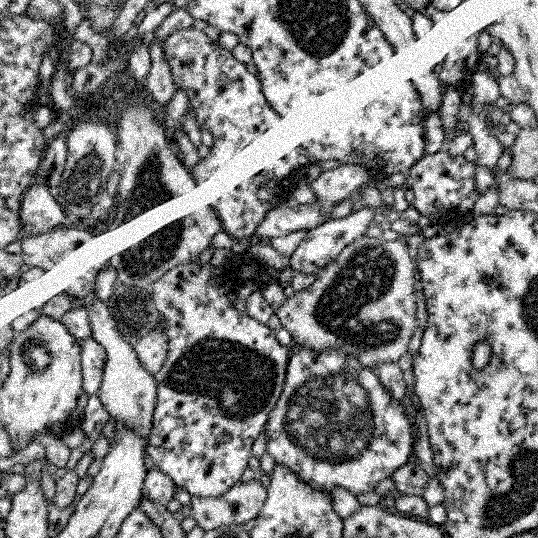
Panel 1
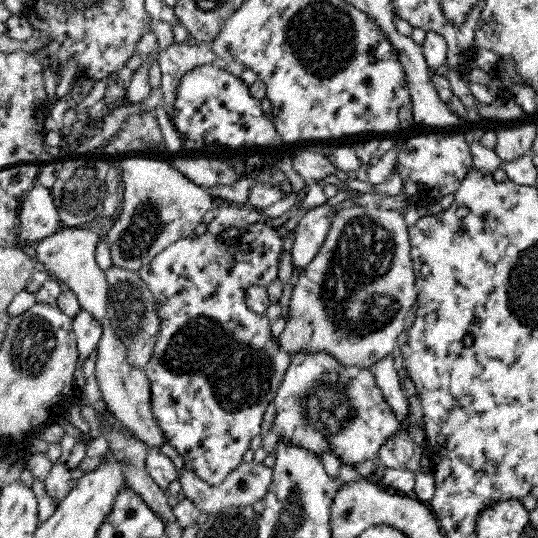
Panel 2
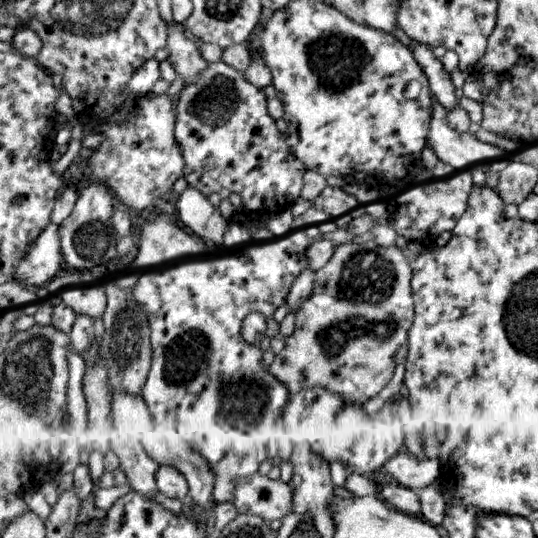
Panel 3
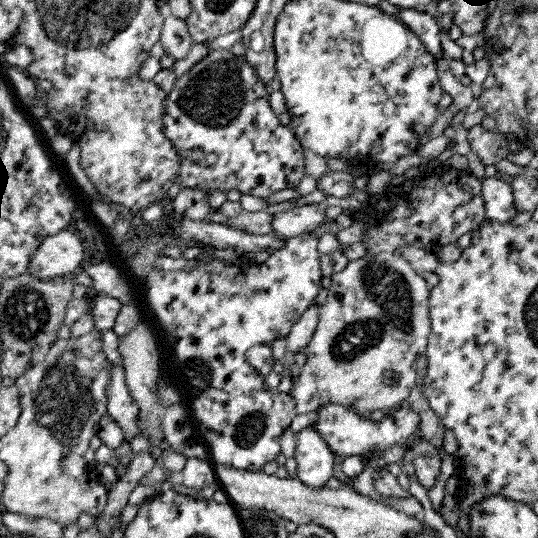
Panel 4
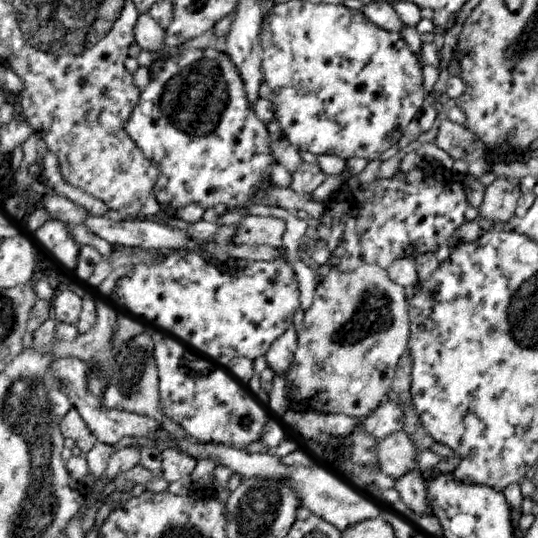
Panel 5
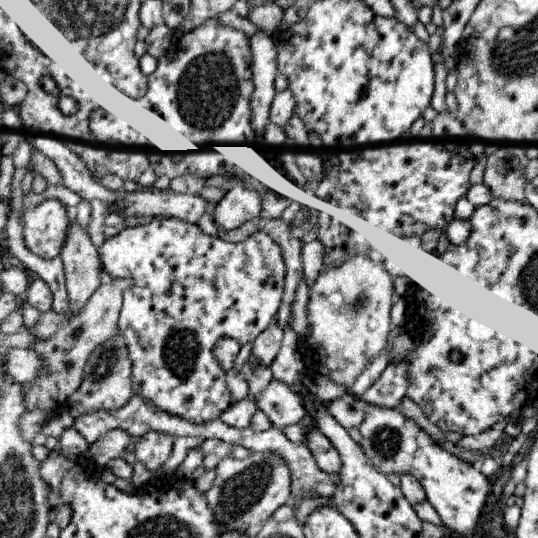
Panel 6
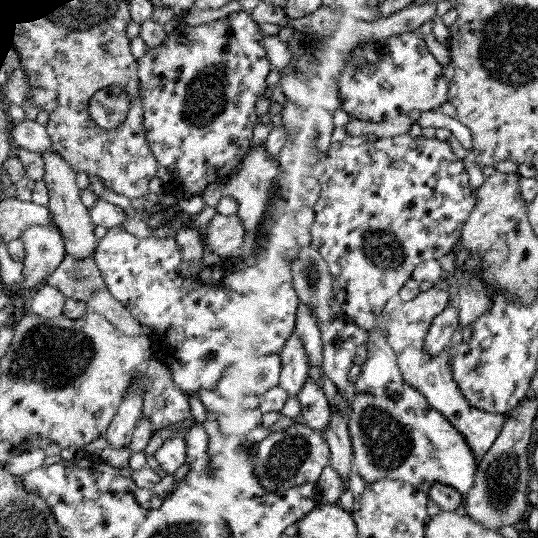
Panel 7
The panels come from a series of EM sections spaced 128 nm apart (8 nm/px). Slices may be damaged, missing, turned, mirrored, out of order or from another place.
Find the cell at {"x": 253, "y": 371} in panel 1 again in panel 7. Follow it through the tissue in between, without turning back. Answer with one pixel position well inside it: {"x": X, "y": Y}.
{"x": 201, "y": 319}

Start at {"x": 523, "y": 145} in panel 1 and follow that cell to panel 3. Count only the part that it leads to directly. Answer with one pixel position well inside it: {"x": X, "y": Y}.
{"x": 517, "y": 184}

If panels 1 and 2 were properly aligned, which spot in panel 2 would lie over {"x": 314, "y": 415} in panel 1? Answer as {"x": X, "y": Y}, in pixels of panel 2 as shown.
{"x": 310, "y": 402}

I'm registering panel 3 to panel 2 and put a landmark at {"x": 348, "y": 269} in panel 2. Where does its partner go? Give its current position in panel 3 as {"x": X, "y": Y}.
{"x": 348, "y": 294}

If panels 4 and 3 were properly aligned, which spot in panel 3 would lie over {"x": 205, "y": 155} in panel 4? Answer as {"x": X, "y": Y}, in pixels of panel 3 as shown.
{"x": 205, "y": 165}

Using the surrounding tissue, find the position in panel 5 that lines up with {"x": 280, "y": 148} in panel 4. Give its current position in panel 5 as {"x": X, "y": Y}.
{"x": 258, "y": 149}

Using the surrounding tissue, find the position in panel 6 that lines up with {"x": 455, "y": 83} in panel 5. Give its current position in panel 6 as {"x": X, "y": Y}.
{"x": 459, "y": 79}

